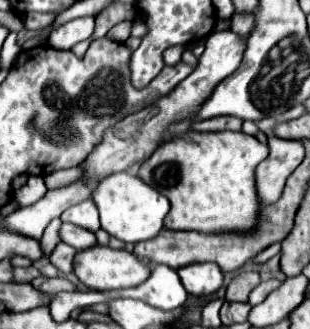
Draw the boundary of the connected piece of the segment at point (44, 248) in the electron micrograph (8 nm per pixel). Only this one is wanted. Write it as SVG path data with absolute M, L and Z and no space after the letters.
M55 218L49 222L49 226L45 228L39 244L41 244L41 252L43 252L43 258L49 258L49 254L55 250L55 246L61 242L61 236L59 236L59 228L61 228L62 221L59 218Z

